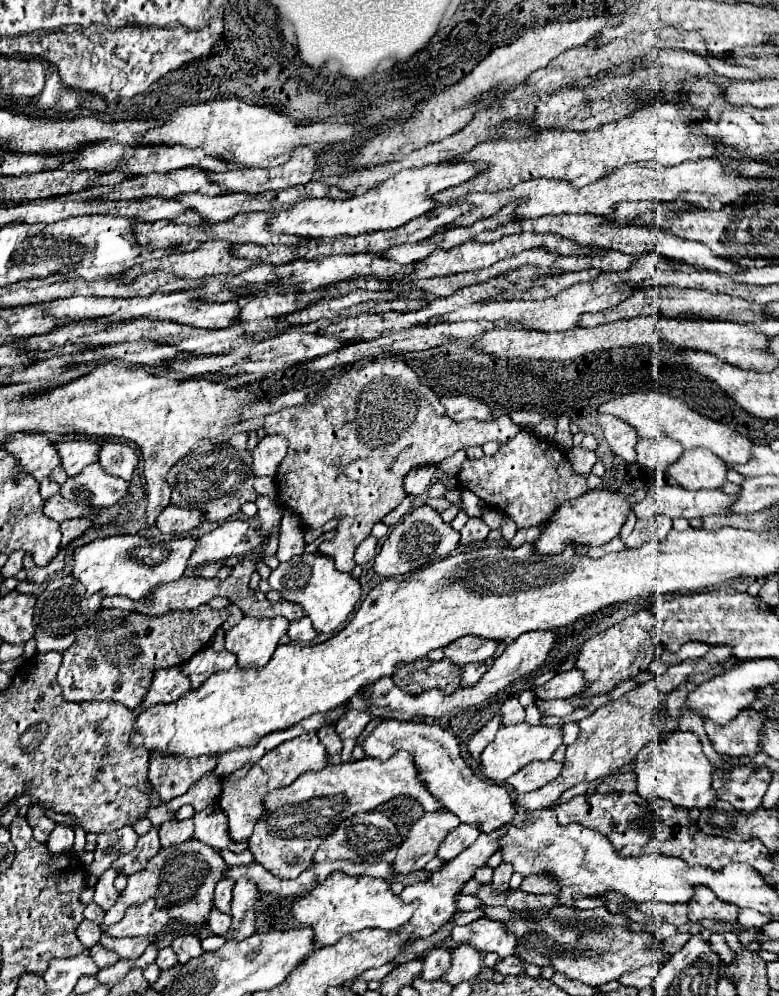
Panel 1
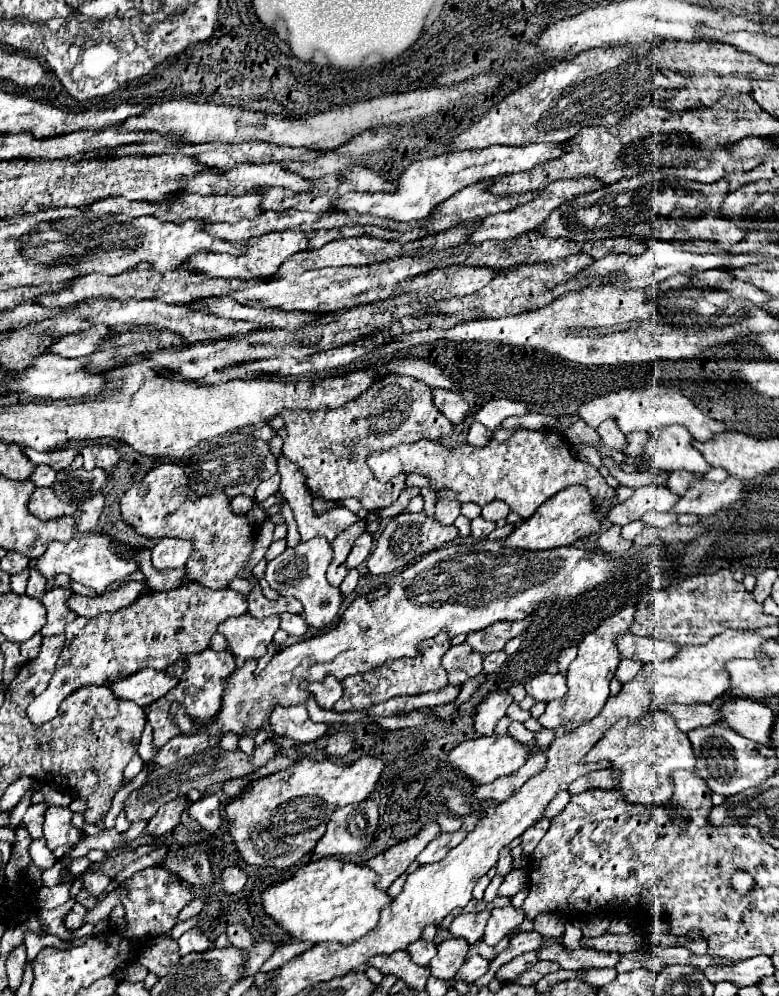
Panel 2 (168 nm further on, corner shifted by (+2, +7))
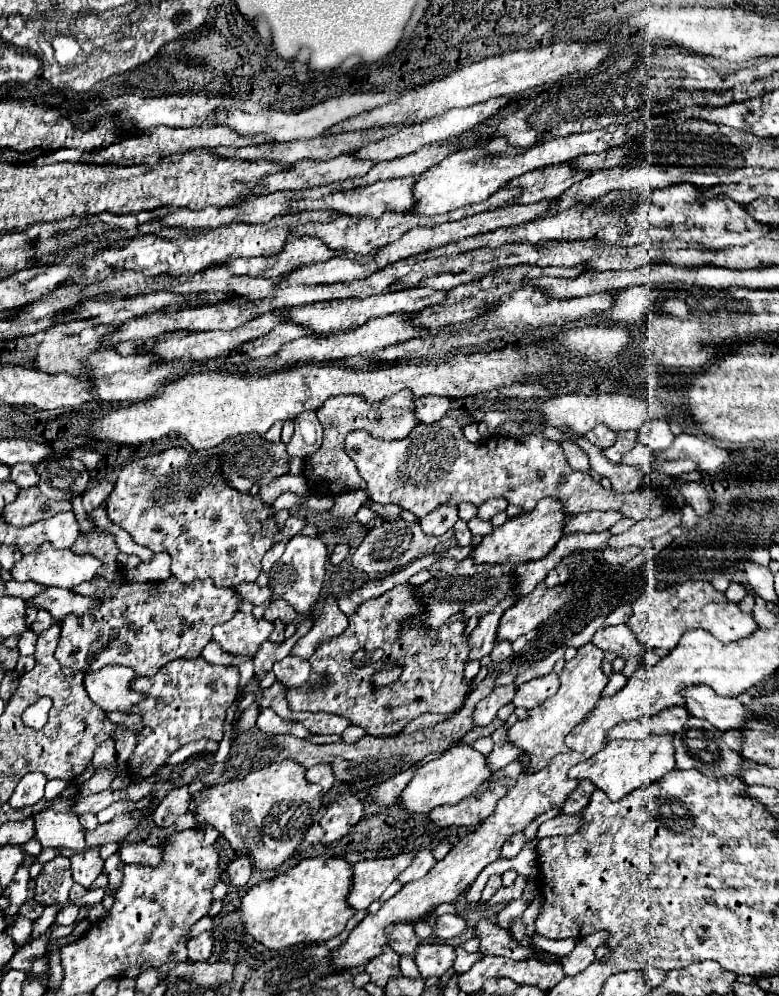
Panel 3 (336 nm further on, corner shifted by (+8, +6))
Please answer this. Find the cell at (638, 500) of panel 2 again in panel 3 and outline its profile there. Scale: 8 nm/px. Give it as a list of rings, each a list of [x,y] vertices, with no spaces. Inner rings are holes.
[[[608,510],[608,512],[590,512],[590,514],[576,514],[570,516],[566,522],[564,532],[602,532],[612,528],[618,520],[622,520],[622,512]]]

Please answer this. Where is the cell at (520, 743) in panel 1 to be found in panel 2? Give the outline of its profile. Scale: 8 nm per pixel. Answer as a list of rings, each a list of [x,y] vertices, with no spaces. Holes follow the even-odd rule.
[[[490,735],[490,737],[470,739],[470,741],[464,741],[458,747],[454,747],[446,759],[446,765],[456,769],[462,777],[470,779],[470,783],[478,787],[478,785],[492,783],[502,775],[514,773],[516,769],[520,769],[524,765],[526,757],[528,757],[528,747],[514,741],[510,735],[504,735],[504,737]]]

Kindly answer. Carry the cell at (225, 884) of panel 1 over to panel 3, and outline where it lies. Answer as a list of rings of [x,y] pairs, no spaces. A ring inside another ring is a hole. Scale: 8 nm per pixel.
[[[240,856],[240,858],[236,858],[236,860],[230,862],[230,866],[228,866],[226,872],[228,872],[228,882],[234,888],[242,888],[250,880],[252,864],[250,864],[250,860],[246,856]]]

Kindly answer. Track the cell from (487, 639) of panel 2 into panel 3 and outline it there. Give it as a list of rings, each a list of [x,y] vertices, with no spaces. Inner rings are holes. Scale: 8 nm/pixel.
[[[538,584],[530,594],[522,596],[512,608],[508,608],[502,614],[496,632],[496,642],[504,640],[514,642],[516,638],[528,634],[568,600],[570,600],[568,586],[546,588],[544,584]]]

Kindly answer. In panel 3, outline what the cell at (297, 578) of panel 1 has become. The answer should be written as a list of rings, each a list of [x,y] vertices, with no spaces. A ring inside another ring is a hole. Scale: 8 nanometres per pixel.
[[[294,536],[286,544],[286,552],[282,558],[272,566],[268,572],[268,586],[272,590],[272,600],[284,598],[298,614],[312,616],[316,612],[320,594],[322,594],[322,582],[324,582],[324,564],[326,564],[328,550],[322,540],[310,538],[310,536]]]

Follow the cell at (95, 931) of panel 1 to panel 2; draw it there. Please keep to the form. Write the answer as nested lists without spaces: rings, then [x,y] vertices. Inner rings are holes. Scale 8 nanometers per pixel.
[[[76,903],[76,905],[72,907],[72,911],[66,915],[64,923],[66,923],[68,929],[78,929],[78,927],[84,923],[84,917],[86,917],[86,907],[82,907],[80,903]]]

